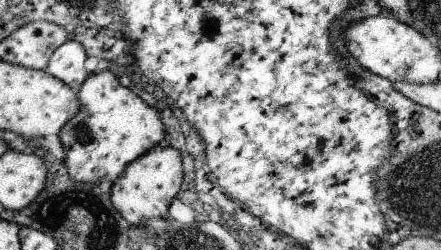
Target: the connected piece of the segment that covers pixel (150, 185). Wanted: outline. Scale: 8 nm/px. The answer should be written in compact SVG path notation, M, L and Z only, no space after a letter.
M158 144L156 148L152 148L150 152L146 152L142 158L134 160L124 174L112 184L110 188L110 200L112 206L118 210L118 214L134 224L134 226L142 226L140 218L162 218L162 214L168 208L168 202L176 196L180 184L182 184L182 162L178 158L180 154L176 152L176 148Z

